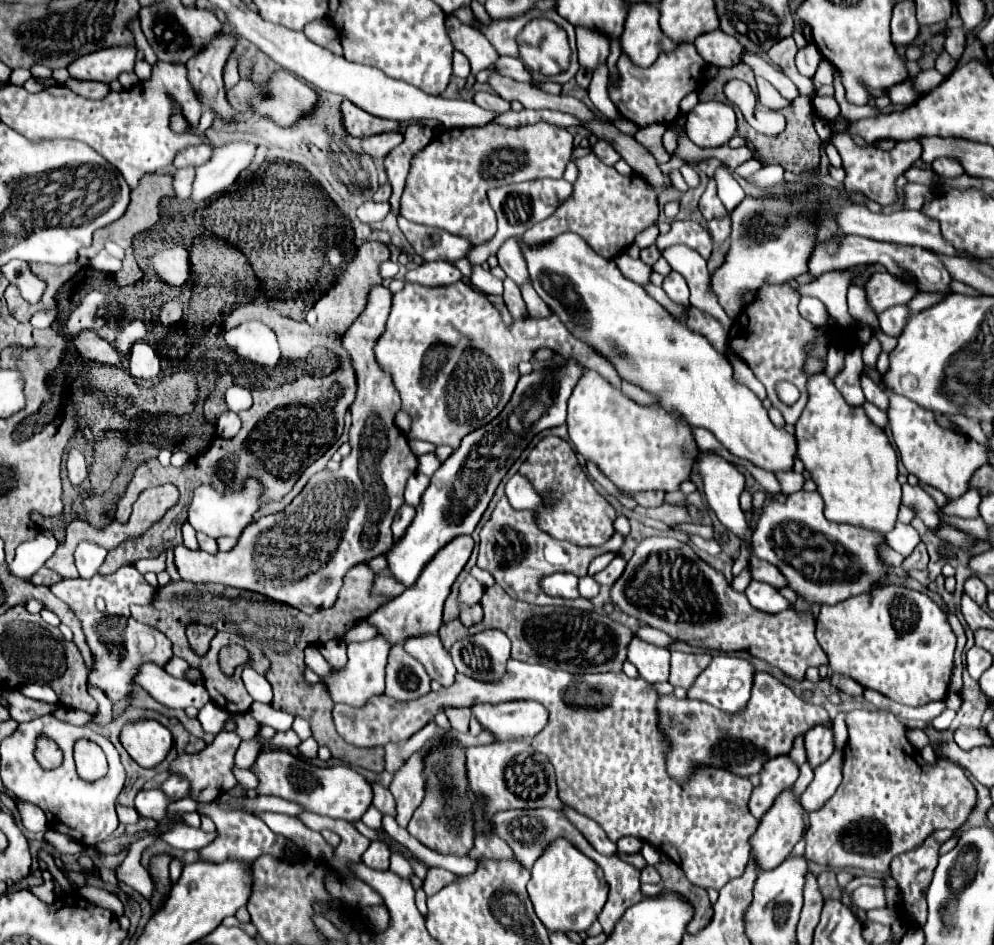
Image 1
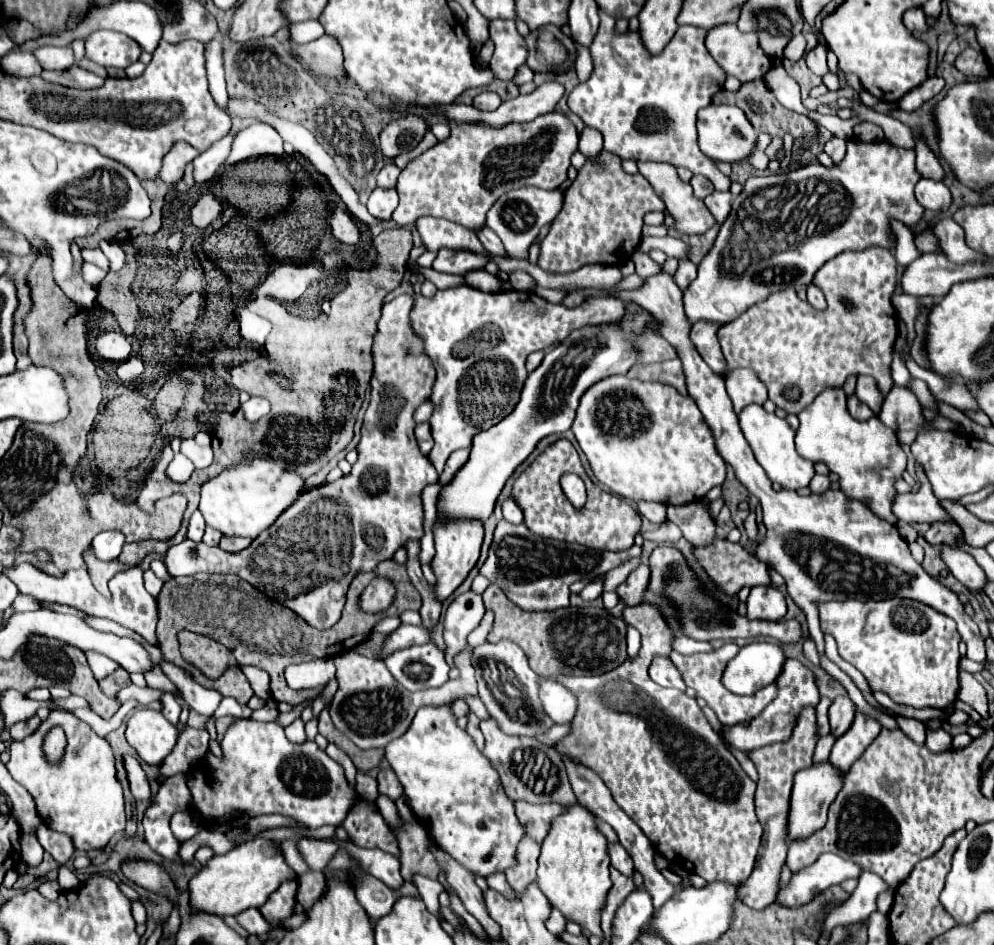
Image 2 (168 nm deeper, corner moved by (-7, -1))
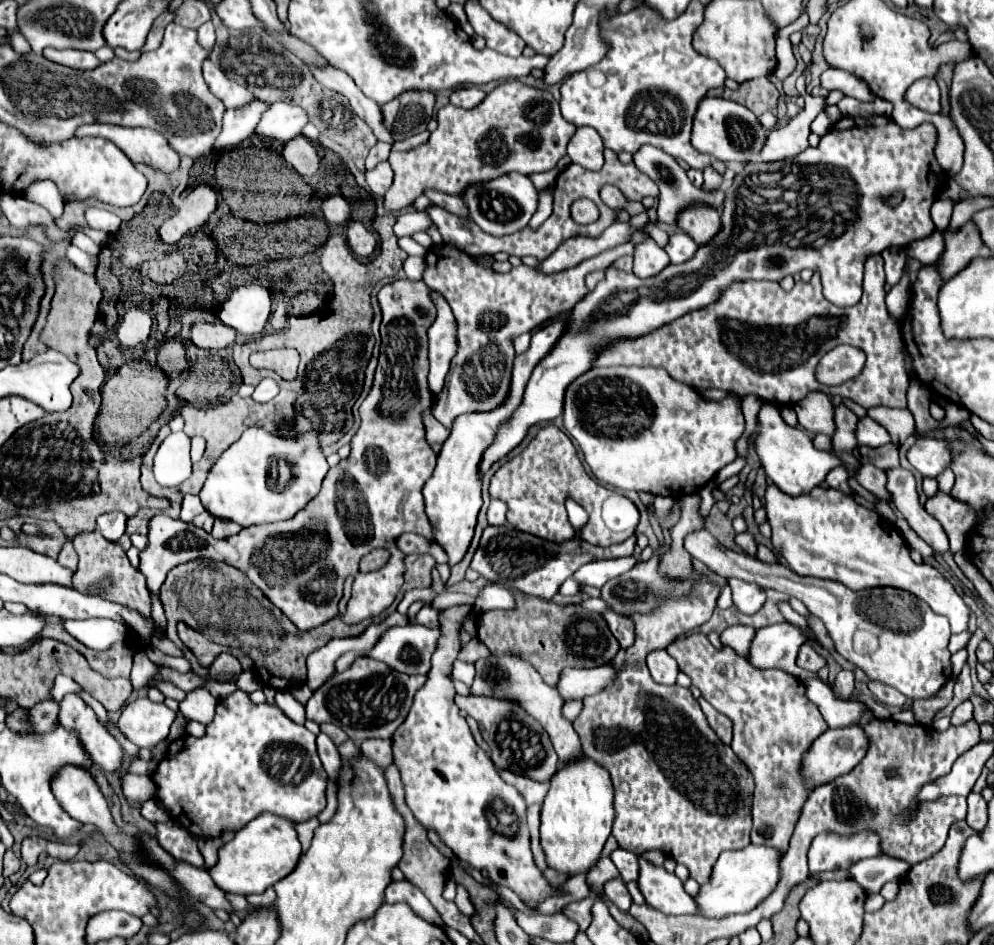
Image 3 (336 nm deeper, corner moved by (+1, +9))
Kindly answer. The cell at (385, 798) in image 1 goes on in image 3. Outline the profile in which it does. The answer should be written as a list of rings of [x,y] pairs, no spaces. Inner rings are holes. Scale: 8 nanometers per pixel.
[[[366,739],[360,749],[362,749],[366,759],[374,761],[382,769],[386,769],[392,763],[392,741],[390,739],[386,739],[386,741],[382,741],[382,739]]]

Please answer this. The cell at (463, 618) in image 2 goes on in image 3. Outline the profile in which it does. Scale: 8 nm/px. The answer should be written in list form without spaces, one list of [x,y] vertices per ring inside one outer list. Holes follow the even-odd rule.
[[[456,605],[440,611],[440,639],[432,655],[432,667],[426,675],[428,681],[416,693],[406,721],[392,735],[394,765],[402,777],[406,803],[422,827],[436,831],[444,845],[470,867],[478,871],[486,869],[490,879],[498,885],[510,887],[526,899],[542,901],[544,897],[554,895],[556,889],[546,883],[532,861],[526,803],[512,785],[502,781],[488,753],[476,745],[466,719],[460,717],[454,703],[456,691],[450,679],[452,663],[462,649],[460,631],[464,617],[470,611],[472,605]],[[504,823],[516,825],[514,835],[502,831]]]

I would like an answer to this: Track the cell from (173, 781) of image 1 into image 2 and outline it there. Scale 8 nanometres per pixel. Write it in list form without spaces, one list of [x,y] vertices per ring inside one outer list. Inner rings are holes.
[[[186,775],[166,778],[142,821],[148,845],[164,859],[176,863],[184,863],[184,861],[178,857],[180,841],[172,835],[168,821],[172,813],[184,811],[188,807],[188,799],[190,799],[190,791],[186,785]]]

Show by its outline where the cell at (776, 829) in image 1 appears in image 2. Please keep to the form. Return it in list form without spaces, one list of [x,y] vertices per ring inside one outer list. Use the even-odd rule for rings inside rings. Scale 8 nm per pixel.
[[[830,761],[814,763],[808,769],[800,769],[794,777],[794,789],[792,789],[792,801],[790,801],[790,817],[788,817],[788,839],[800,839],[816,833],[824,827],[828,807],[836,799],[838,791],[842,789],[844,773],[832,765]]]

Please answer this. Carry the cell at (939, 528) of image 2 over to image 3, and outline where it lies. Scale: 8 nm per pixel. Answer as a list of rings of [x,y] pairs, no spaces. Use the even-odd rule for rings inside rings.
[[[936,493],[926,501],[926,511],[940,521],[944,531],[950,535],[952,541],[952,553],[964,549],[964,543],[968,539],[968,533],[978,523],[978,513],[972,509],[972,505],[964,501],[956,501],[954,497],[946,493]]]

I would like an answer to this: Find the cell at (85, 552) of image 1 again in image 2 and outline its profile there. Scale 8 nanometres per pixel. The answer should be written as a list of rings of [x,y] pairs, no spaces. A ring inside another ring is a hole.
[[[112,529],[102,531],[94,537],[92,547],[94,547],[94,553],[100,561],[112,561],[120,555],[120,551],[124,547],[124,535],[118,531],[112,531]]]

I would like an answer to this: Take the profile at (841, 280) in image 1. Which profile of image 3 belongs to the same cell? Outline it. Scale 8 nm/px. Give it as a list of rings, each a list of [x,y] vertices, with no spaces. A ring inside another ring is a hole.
[[[934,231],[932,235],[928,235],[928,237],[924,237],[924,239],[912,241],[912,243],[906,247],[906,253],[908,253],[908,257],[918,259],[922,265],[930,265],[930,263],[936,263],[936,261],[938,261],[942,249],[944,249],[942,233],[940,233],[940,231]]]

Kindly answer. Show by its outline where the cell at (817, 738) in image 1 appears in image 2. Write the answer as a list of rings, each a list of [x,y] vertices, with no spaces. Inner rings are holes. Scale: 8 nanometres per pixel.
[[[840,695],[834,699],[832,707],[830,707],[830,725],[832,725],[832,733],[836,737],[840,737],[842,733],[846,733],[854,721],[854,713],[856,713],[856,705],[848,695]]]

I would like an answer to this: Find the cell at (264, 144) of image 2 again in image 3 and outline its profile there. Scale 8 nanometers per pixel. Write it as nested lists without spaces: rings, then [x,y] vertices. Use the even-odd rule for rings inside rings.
[[[272,103],[260,117],[254,135],[274,139],[274,141],[290,141],[300,133],[300,129],[308,123],[306,111],[288,105],[288,103]]]

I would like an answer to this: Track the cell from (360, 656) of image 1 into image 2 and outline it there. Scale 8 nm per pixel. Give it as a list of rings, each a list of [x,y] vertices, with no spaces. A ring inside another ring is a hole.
[[[402,625],[398,627],[386,641],[384,645],[384,653],[382,653],[382,659],[386,655],[390,655],[392,651],[396,649],[404,649],[404,647],[410,647],[410,645],[418,645],[418,643],[428,643],[430,637],[428,633],[424,633],[424,627],[412,627],[412,625]]]

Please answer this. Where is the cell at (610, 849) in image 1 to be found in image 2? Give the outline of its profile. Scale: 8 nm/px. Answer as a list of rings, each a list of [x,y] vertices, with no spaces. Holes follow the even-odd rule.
[[[610,843],[608,845],[608,851],[610,851],[610,861],[612,865],[626,877],[632,877],[634,875],[634,865],[632,865],[632,857],[626,853],[626,849],[618,843]]]

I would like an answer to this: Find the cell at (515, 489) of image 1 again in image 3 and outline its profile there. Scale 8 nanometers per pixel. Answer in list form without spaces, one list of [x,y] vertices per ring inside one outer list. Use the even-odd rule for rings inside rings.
[[[492,499],[490,507],[488,507],[488,523],[490,525],[504,525],[506,523],[506,503],[500,499]]]

